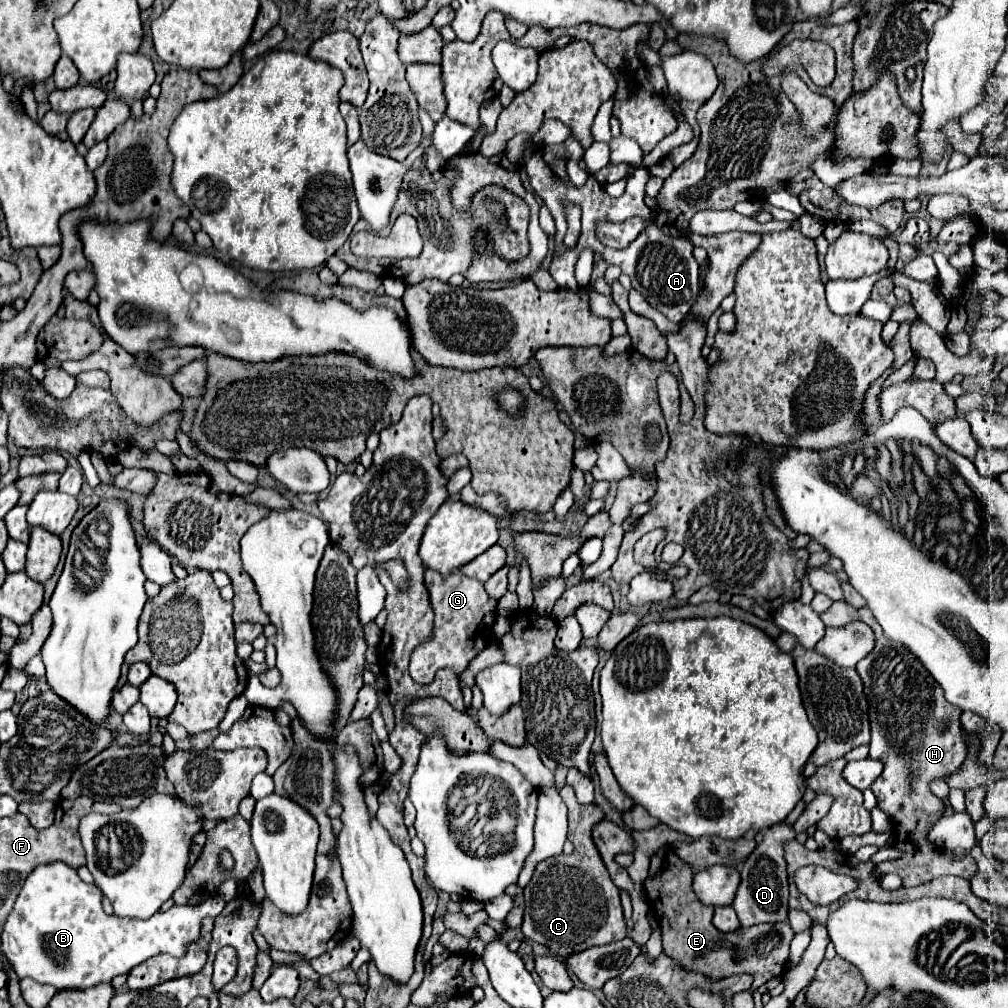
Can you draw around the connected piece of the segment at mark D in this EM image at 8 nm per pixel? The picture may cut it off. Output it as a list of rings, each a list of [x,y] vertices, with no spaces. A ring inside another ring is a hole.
[[[776,825],[764,833],[764,841],[748,855],[748,859],[742,865],[740,877],[742,883],[736,891],[736,899],[732,903],[740,925],[752,927],[758,923],[776,923],[786,921],[788,915],[788,871],[786,871],[786,859],[784,859],[784,843],[792,841],[796,833],[790,825]]]

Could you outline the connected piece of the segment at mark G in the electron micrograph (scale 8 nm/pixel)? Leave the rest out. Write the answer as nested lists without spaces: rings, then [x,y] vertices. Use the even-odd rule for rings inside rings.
[[[426,571],[424,581],[430,595],[430,605],[436,615],[436,631],[426,645],[420,645],[420,649],[412,653],[410,675],[414,681],[426,685],[442,667],[450,667],[456,675],[462,675],[470,661],[486,649],[488,633],[492,633],[494,627],[498,601],[488,595],[484,583],[466,577],[462,571],[454,571],[448,579],[440,577],[436,571]]]

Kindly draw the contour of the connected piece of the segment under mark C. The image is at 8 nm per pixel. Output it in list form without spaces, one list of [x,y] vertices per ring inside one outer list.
[[[564,785],[560,795],[562,795],[564,803],[568,805],[568,839],[574,843],[574,853],[550,857],[536,865],[530,883],[524,887],[522,933],[526,939],[546,945],[556,957],[570,957],[588,947],[606,945],[606,943],[624,939],[626,937],[626,921],[622,917],[622,905],[620,905],[620,897],[618,897],[620,889],[612,883],[612,879],[604,867],[604,861],[600,859],[600,853],[592,841],[592,827],[604,819],[604,811],[596,803],[592,803],[592,805],[578,803],[572,785]]]

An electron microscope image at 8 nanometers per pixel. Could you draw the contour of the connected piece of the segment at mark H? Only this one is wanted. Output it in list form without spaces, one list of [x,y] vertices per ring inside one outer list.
[[[838,601],[832,603],[832,607],[824,611],[820,619],[828,627],[842,627],[858,619],[870,625],[876,635],[876,647],[856,665],[856,671],[864,681],[864,693],[870,703],[870,757],[884,763],[882,775],[872,783],[870,789],[878,799],[878,807],[892,817],[894,849],[902,851],[902,857],[878,863],[874,867],[874,875],[882,877],[888,873],[898,873],[904,887],[914,887],[942,875],[970,879],[978,871],[970,851],[962,851],[958,857],[950,857],[948,849],[936,847],[928,839],[930,815],[942,813],[946,809],[944,801],[930,791],[930,783],[934,779],[954,775],[968,757],[968,747],[964,745],[960,725],[962,709],[946,701],[940,683],[926,671],[914,653],[910,653],[902,643],[884,637],[868,607],[856,609],[846,601]]]

